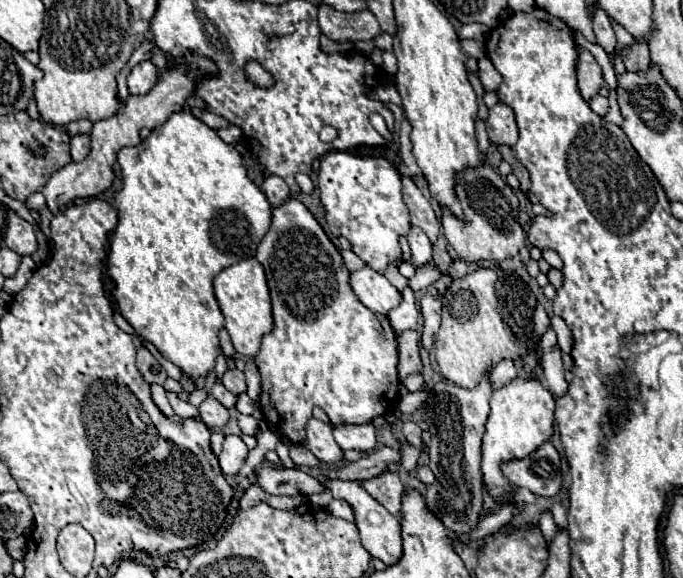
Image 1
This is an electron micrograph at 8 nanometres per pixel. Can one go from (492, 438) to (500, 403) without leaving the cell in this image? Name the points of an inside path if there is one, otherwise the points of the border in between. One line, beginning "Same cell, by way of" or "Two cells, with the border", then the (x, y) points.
Same cell, by way of (499, 421)

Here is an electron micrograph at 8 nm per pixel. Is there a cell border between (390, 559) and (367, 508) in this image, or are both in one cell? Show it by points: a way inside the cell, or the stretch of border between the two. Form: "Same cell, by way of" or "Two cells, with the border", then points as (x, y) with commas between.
Same cell, by way of (388, 559), (361, 519)

